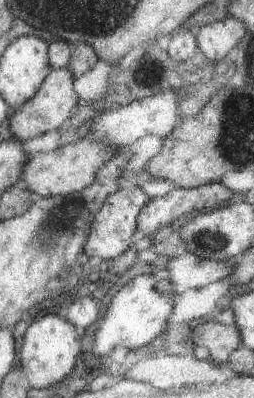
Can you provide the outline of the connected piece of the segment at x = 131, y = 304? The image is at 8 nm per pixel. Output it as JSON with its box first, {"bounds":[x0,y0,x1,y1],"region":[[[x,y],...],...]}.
{"bounds":[91,273,173,357],"region":[[[161,273],[135,276],[125,283],[111,297],[103,317],[97,321],[91,339],[91,355],[105,357],[118,344],[127,345],[131,351],[142,345],[150,346],[151,341],[161,337],[167,327],[165,321],[173,311],[173,295],[169,281]]]}

